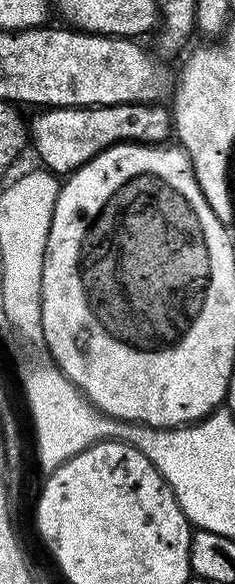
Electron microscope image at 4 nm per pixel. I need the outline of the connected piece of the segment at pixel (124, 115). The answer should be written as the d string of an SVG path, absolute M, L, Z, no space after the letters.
M124 103L118 107L53 107L36 113L30 123L30 147L36 150L43 166L57 177L67 177L76 171L86 161L93 159L100 151L105 151L115 143L147 143L160 145L167 135L171 136L174 124L169 108L164 105L149 105L147 103Z

